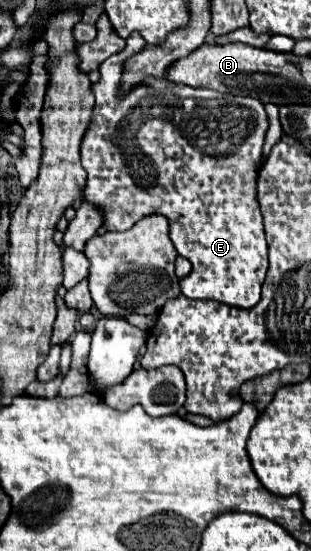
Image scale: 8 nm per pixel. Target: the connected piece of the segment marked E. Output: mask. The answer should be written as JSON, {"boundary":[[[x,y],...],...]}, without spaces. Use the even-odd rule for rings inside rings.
{"boundary":[[[130,33],[124,51],[102,63],[100,79],[92,85],[96,103],[80,145],[88,183],[82,187],[80,199],[100,209],[104,229],[108,231],[126,231],[150,213],[164,215],[170,223],[170,237],[176,251],[192,263],[190,275],[180,279],[182,295],[188,299],[214,299],[234,307],[254,307],[260,301],[260,287],[268,271],[268,245],[256,201],[256,167],[262,159],[262,143],[268,131],[264,105],[252,97],[238,97],[236,103],[222,103],[218,99],[220,95],[210,89],[202,89],[194,99],[182,97],[178,95],[178,85],[162,77],[148,77],[138,87],[122,93],[120,81],[124,63],[140,53],[144,43],[142,35]],[[130,119],[144,119],[134,133],[130,133]]]}

